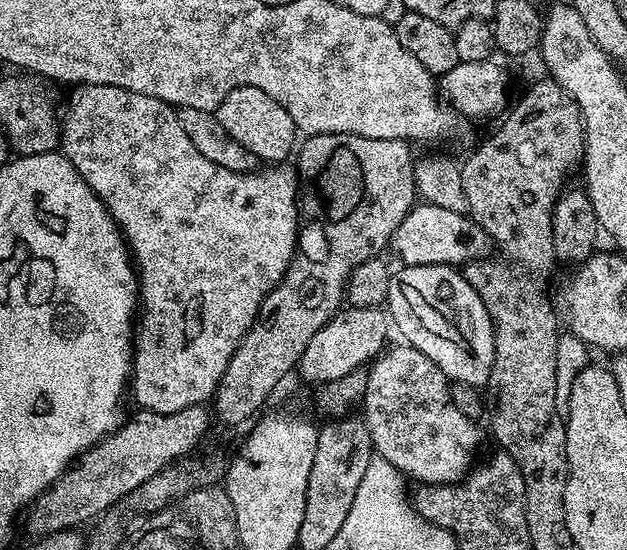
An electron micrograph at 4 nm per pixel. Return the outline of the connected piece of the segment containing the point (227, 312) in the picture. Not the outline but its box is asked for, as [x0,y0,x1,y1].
[60,85,302,413]

